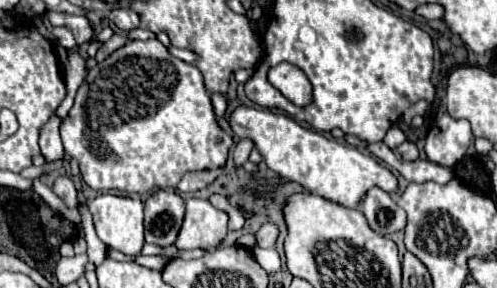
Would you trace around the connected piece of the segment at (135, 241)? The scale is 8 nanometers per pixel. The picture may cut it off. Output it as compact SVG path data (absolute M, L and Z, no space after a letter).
M100 194L90 202L98 238L128 256L136 256L144 244L144 206L138 198Z

